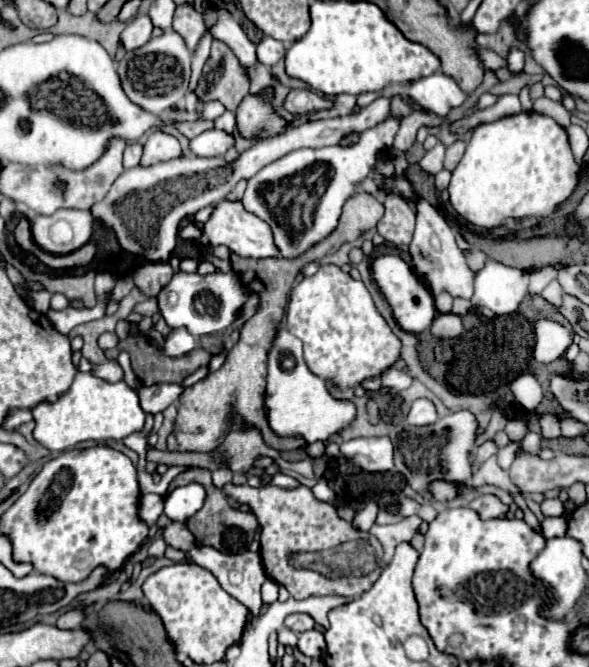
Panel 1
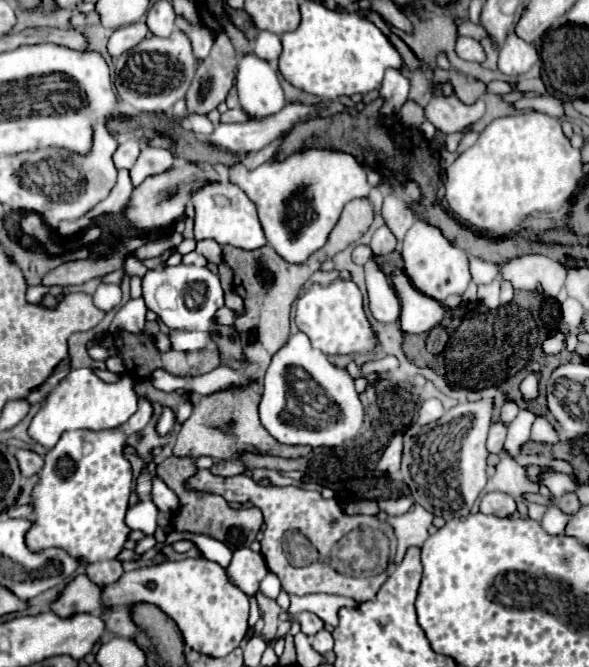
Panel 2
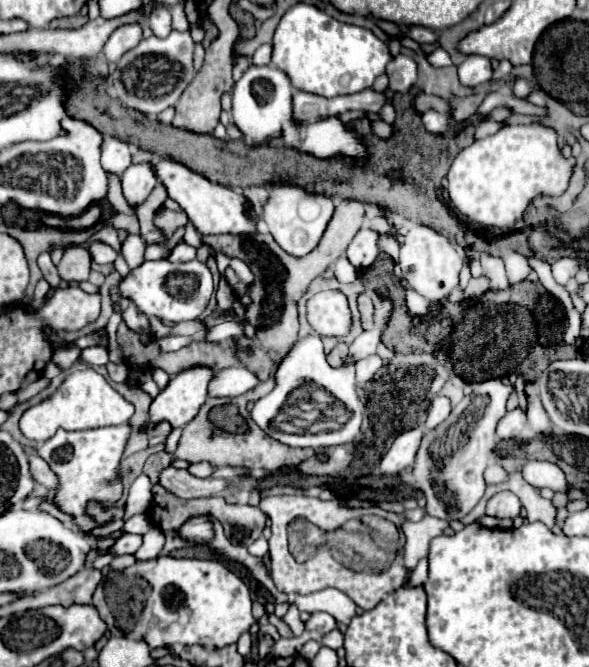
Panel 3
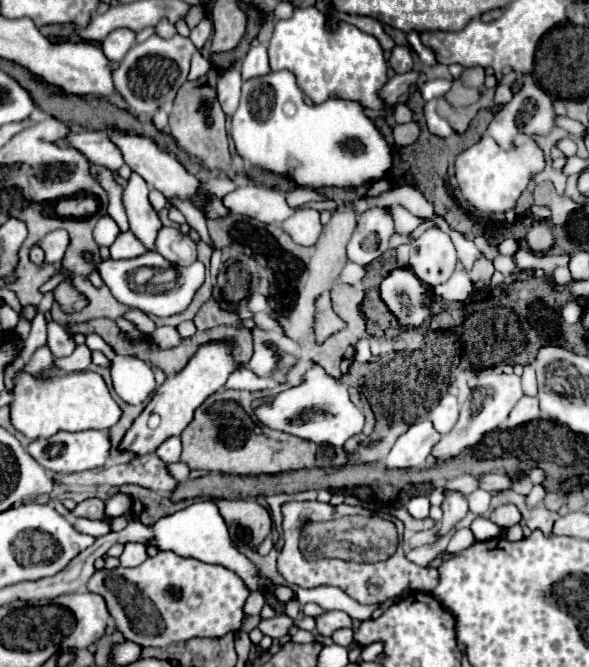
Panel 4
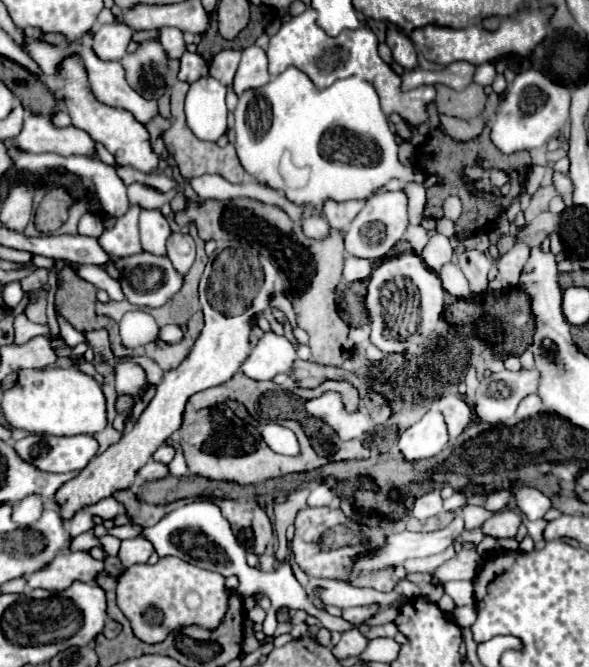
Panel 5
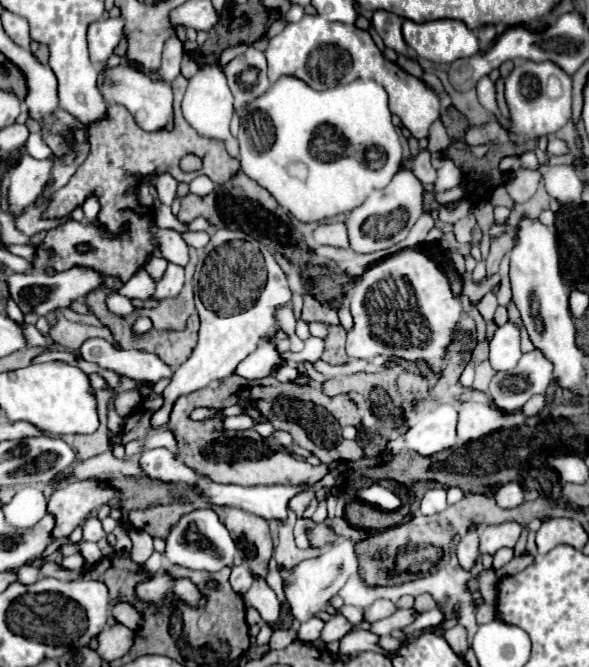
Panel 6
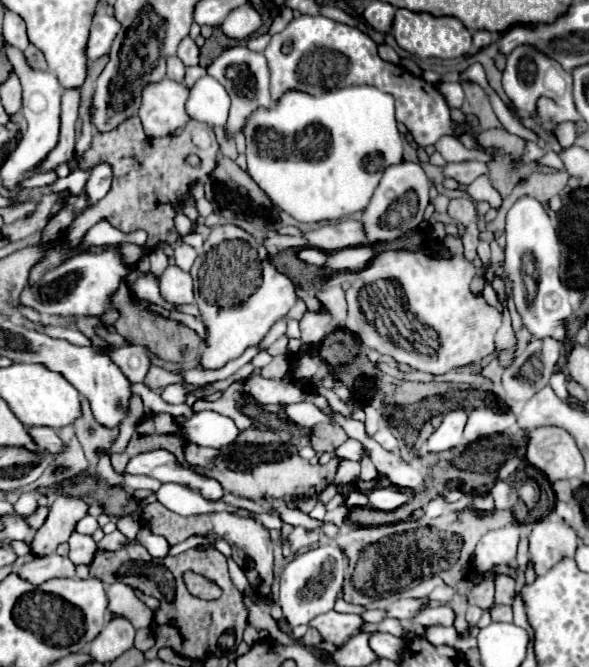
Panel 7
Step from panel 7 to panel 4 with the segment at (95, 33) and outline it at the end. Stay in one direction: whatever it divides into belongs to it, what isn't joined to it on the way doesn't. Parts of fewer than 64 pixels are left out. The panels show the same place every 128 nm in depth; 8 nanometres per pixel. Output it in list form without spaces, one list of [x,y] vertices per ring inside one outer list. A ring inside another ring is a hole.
[[[118,28],[114,32],[110,32],[104,42],[100,44],[102,46],[102,52],[104,56],[110,60],[110,62],[120,62],[124,58],[124,54],[132,48],[136,40],[136,34],[128,28]]]

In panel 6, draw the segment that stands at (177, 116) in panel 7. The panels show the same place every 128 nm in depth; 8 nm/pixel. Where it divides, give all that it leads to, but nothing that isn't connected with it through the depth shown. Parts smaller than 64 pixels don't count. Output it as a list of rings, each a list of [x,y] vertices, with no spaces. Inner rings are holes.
[[[102,64],[100,70],[104,72],[102,94],[104,94],[104,98],[108,102],[124,106],[132,114],[132,118],[136,120],[136,124],[142,130],[156,132],[156,130],[162,130],[166,126],[166,122],[172,116],[172,88],[170,88],[170,84],[154,82],[146,74],[140,74],[140,72],[136,72],[136,70],[128,68],[128,66],[108,68],[106,64]]]

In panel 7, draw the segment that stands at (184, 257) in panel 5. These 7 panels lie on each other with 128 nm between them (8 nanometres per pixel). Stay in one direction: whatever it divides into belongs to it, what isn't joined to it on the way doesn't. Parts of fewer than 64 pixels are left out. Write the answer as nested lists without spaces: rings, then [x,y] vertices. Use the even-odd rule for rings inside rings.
[[[170,264],[160,276],[160,294],[172,304],[190,304],[194,300],[192,278],[188,272]]]

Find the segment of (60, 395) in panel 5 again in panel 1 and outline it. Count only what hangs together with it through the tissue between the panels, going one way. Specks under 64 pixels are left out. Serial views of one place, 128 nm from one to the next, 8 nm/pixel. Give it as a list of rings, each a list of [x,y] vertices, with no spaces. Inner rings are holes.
[[[78,372],[72,388],[64,396],[60,396],[60,400],[56,400],[56,404],[40,404],[40,408],[34,408],[32,414],[34,414],[34,422],[36,422],[34,438],[52,452],[68,450],[68,448],[76,446],[78,442],[86,442],[86,440],[92,440],[92,442],[124,440],[126,436],[140,432],[144,428],[144,418],[146,418],[144,410],[140,408],[138,394],[132,388],[128,388],[128,384],[124,380],[110,384],[110,382],[104,382],[96,376],[92,376],[90,372]]]

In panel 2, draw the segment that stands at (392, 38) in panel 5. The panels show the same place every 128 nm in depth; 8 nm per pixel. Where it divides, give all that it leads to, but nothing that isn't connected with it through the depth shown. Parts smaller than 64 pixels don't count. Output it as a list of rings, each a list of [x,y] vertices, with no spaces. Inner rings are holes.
[[[390,68],[384,76],[382,88],[380,88],[380,98],[384,100],[384,104],[380,106],[380,116],[388,116],[400,110],[400,106],[406,102],[410,90],[410,82],[408,78],[400,72]]]

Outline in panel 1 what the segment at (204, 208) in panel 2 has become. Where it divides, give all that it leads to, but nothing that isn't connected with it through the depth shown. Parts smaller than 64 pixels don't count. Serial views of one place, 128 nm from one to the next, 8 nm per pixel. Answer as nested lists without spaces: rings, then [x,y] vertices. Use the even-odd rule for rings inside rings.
[[[228,200],[218,202],[210,220],[204,224],[202,238],[198,242],[200,244],[208,242],[210,246],[220,246],[220,244],[228,246],[234,254],[244,258],[280,258],[270,226],[264,224],[258,216],[252,216],[250,212],[246,212],[240,202],[228,202]]]

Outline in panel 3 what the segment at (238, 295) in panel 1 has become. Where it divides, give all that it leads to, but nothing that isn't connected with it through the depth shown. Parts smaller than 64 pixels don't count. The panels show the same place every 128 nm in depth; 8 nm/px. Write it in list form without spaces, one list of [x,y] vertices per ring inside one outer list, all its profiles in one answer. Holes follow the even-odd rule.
[[[146,260],[140,268],[132,270],[120,284],[122,296],[130,298],[146,316],[158,316],[164,324],[196,320],[208,306],[214,294],[214,278],[208,266],[200,260],[172,264],[168,260]]]

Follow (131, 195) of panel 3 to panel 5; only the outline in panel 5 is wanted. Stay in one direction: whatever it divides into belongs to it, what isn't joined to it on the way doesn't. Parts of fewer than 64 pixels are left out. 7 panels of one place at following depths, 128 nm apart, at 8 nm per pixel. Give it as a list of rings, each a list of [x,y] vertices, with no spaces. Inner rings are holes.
[[[140,210],[140,240],[144,252],[162,256],[166,254],[166,238],[170,236],[168,218],[162,216],[160,210]]]

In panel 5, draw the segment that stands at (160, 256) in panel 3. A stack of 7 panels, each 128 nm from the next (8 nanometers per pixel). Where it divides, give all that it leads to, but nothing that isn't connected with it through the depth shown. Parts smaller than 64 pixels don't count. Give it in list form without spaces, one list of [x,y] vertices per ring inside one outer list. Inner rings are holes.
[[[131,205],[128,212],[118,218],[112,230],[104,230],[98,242],[108,254],[124,258],[142,252],[138,227],[139,212],[138,205]]]

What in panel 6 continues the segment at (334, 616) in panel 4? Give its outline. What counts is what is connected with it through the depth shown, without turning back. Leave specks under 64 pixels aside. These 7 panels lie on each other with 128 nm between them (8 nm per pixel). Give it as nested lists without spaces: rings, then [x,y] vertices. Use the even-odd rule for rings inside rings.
[[[376,600],[372,606],[364,608],[364,620],[374,622],[374,620],[382,620],[388,618],[396,612],[396,606],[390,600]]]

